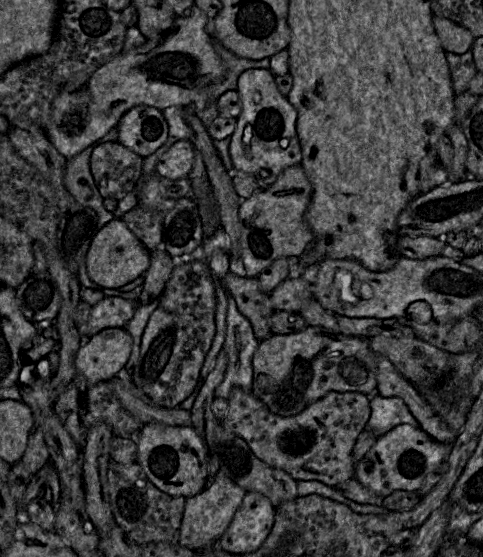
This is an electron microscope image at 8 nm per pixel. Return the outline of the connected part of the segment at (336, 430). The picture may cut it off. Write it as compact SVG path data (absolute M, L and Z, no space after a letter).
M240 387L231 389L227 401L228 409L220 421L221 424L242 438L255 456L267 465L285 471L296 481L318 481L330 487L355 477L356 462L352 450L370 418L371 407L368 396L359 392L329 392L301 413L291 417L273 414L261 400Z

